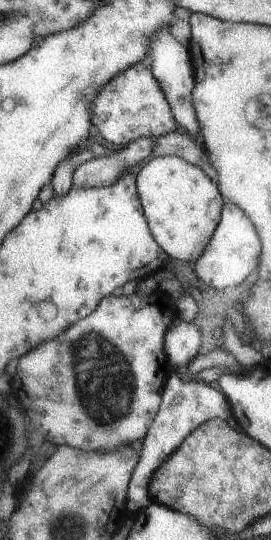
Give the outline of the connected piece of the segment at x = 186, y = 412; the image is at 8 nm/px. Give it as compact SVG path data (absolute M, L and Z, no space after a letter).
M169 371L163 386L162 402L159 404L158 414L147 430L147 434L140 441L140 458L132 471L130 482L127 484L127 512L130 518L138 515L151 503L148 480L152 472L164 462L180 446L184 438L198 428L200 424L211 418L227 420L231 416L231 408L227 404L227 397L213 384L199 380L187 381L178 377L177 371Z

